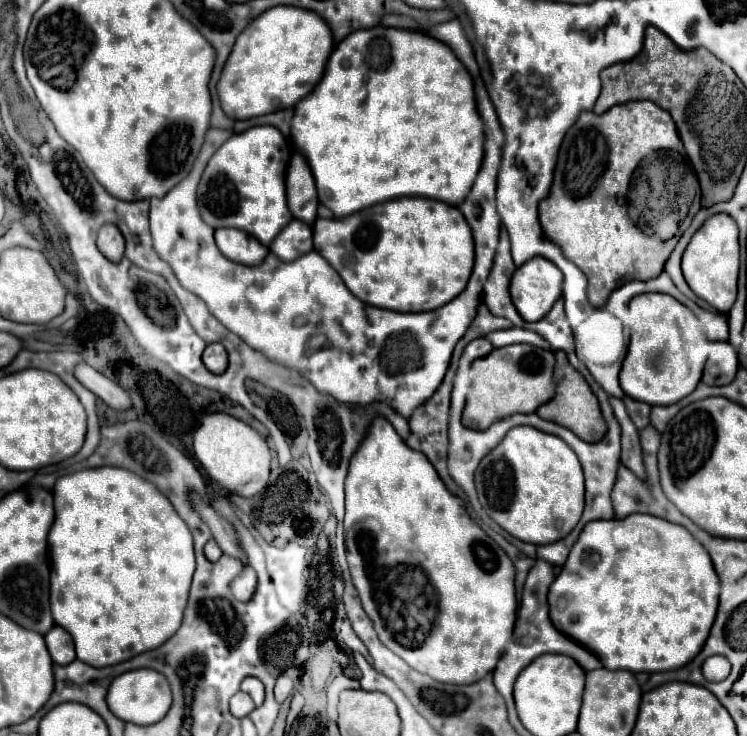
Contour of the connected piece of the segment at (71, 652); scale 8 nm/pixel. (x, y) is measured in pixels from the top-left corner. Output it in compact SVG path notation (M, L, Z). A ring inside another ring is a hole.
M53 626L45 634L45 644L47 644L47 650L55 664L69 664L75 660L75 648L73 648L73 642L71 642L71 636L67 634L67 630Z

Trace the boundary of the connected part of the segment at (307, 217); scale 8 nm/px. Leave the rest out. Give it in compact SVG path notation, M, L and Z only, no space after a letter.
M293 154L287 170L287 206L295 220L305 224L315 222L317 214L317 190L313 174L301 154Z

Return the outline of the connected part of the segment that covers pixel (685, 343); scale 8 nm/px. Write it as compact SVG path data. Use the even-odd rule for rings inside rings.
M639 294L629 302L629 346L619 374L619 384L623 392L635 400L647 402L651 406L669 406L689 396L701 380L703 362L707 360L709 340L695 314L679 304L669 294Z

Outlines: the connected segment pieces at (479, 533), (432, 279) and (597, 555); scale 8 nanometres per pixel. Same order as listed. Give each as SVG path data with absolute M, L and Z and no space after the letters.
M375 416L373 422L367 428L367 434L361 442L361 446L355 450L355 454L351 456L349 462L349 472L345 478L345 546L347 546L347 562L349 562L349 570L353 576L353 584L359 592L359 598L363 602L365 612L371 616L375 630L379 634L379 640L393 650L399 658L403 658L411 668L415 668L421 674L427 674L431 678L435 678L437 682L445 682L445 684L469 684L469 682L477 682L479 678L483 678L483 674L491 672L497 664L497 658L501 658L507 640L513 634L513 626L515 626L515 568L511 564L511 560L507 558L507 554L499 548L493 546L495 542L469 518L463 502L459 498L455 498L441 482L439 474L435 474L435 468L431 466L431 462L421 454L411 450L403 438L395 432L395 428L387 422L387 418L383 416Z
M395 198L345 218L317 220L313 242L359 300L395 312L427 312L447 304L467 286L473 268L473 238L463 214L455 206L431 198Z
M631 514L623 520L587 524L547 598L553 626L597 656L607 670L667 672L685 666L701 652L717 614L719 580L707 550L685 528L651 514Z

